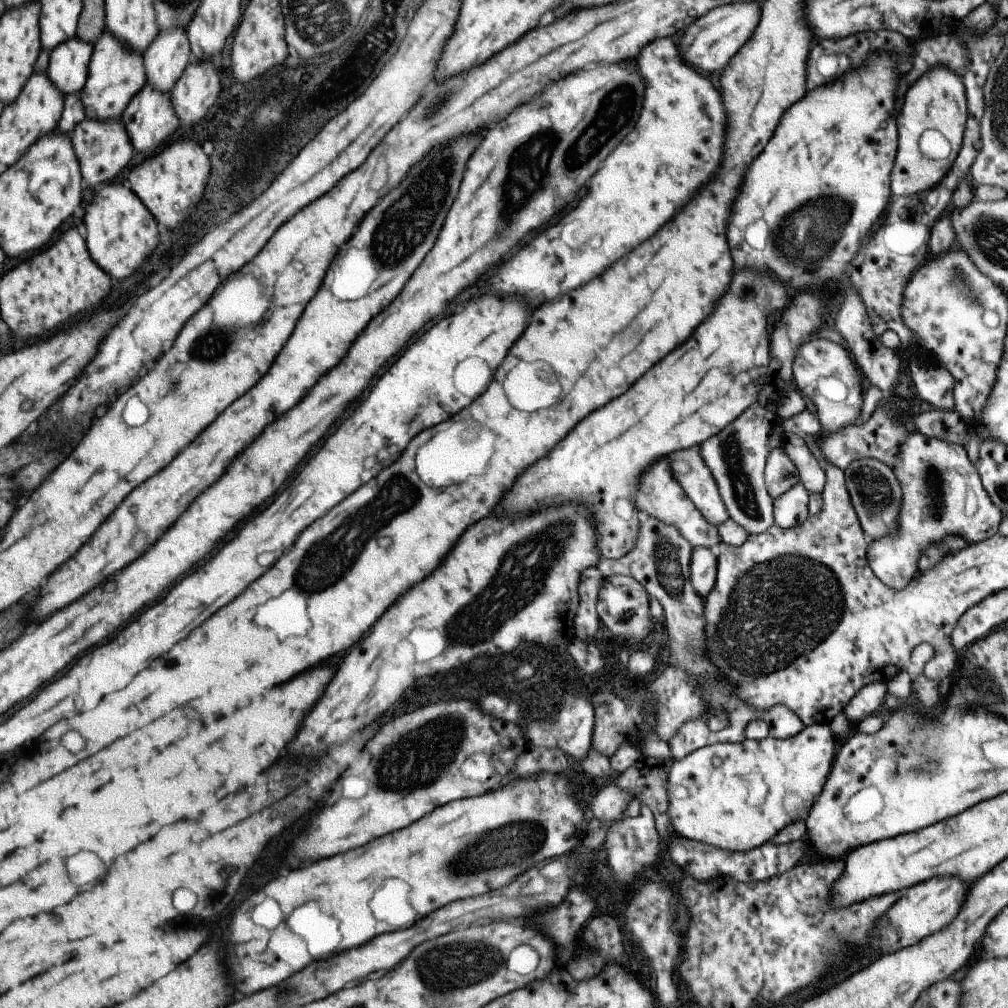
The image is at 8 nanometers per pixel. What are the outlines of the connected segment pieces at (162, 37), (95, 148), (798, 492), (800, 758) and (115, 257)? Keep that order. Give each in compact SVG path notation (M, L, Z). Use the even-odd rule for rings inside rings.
M184 27L158 30L142 52L146 84L157 92L170 92L189 63L189 44Z
M84 117L81 122L77 122L73 126L69 136L73 152L75 152L77 162L79 162L81 178L89 189L97 188L99 184L105 184L107 180L111 182L127 166L127 162L133 154L133 146L129 142L129 136L123 128L120 117L115 118L115 120L103 120L103 122L95 120L95 118Z
M800 482L772 499L773 522L781 529L803 524L808 515L808 493Z
M812 724L793 738L744 738L738 743L704 746L681 760L672 760L667 775L667 814L674 835L731 852L745 852L771 841L785 826L804 822L830 774L835 756L833 739L827 724Z
M107 184L95 194L93 202L85 210L83 226L85 246L91 260L115 280L131 276L159 242L157 224L153 216L149 216L149 212L132 190L122 184Z

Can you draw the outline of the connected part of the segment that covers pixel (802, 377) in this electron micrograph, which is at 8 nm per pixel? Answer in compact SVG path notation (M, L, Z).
M812 338L795 350L792 364L795 390L808 402L820 424L821 434L845 430L858 418L863 402L864 381L849 359L849 352L827 338Z

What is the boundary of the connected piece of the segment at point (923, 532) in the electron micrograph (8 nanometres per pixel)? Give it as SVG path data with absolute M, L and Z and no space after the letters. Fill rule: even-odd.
M917 431L909 432L899 444L890 468L901 488L897 530L893 536L873 540L866 550L867 565L887 588L903 590L911 582L923 548L947 536L961 536L968 544L997 533L1002 514L985 494L976 468L965 451L962 446L925 438Z

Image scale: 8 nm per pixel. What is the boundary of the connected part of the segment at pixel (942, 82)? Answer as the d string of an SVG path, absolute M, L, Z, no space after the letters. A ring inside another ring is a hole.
M933 68L917 78L909 86L903 98L903 116L899 112L897 116L897 156L891 168L890 194L891 197L900 197L923 192L935 186L945 174L955 160L959 149L961 148L963 131L965 126L965 114L967 114L965 89L961 78L953 74L947 68ZM923 130L937 130L950 144L951 152L949 158L945 160L931 160L923 158L919 154L917 142Z

